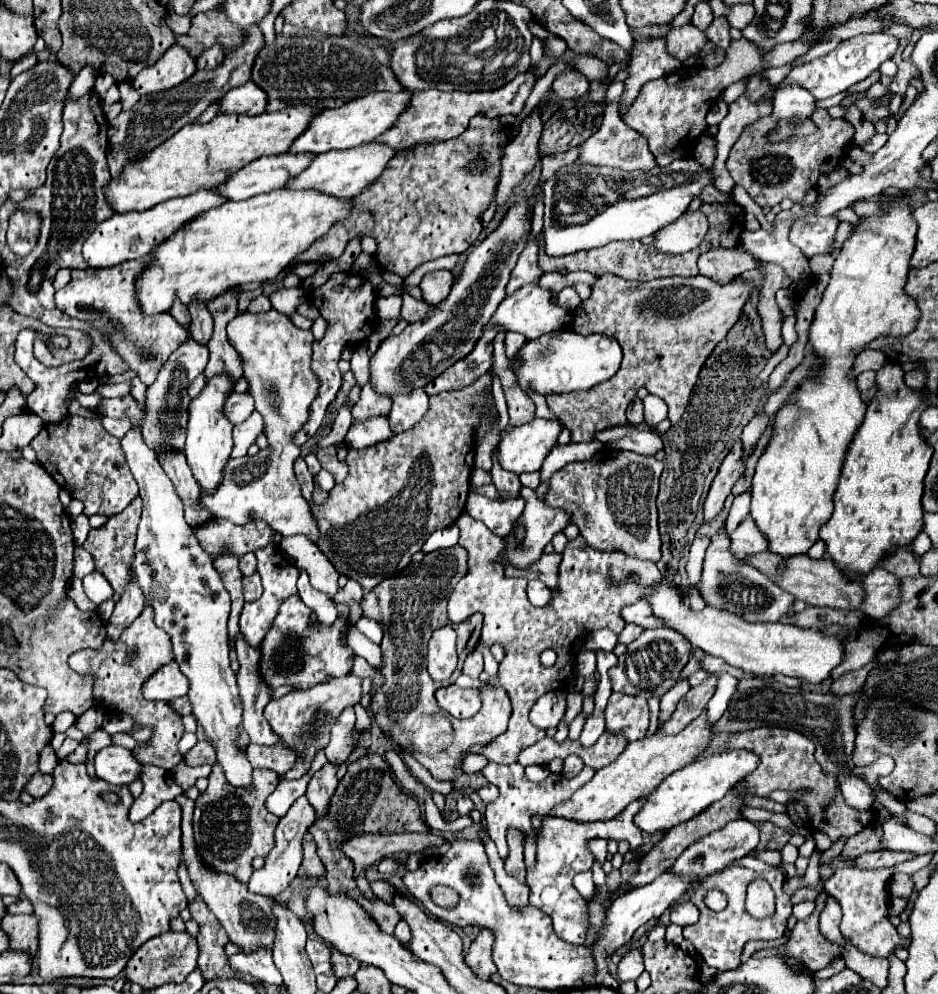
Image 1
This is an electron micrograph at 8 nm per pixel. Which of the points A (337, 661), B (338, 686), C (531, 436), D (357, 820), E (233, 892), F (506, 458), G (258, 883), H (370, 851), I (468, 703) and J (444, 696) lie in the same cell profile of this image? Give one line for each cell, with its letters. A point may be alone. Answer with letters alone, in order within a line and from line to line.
A
B
C F
D
E
G
H
I J

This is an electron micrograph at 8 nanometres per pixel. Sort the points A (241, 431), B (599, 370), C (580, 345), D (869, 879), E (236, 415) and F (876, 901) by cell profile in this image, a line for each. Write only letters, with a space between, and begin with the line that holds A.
A
B C
D F
E

